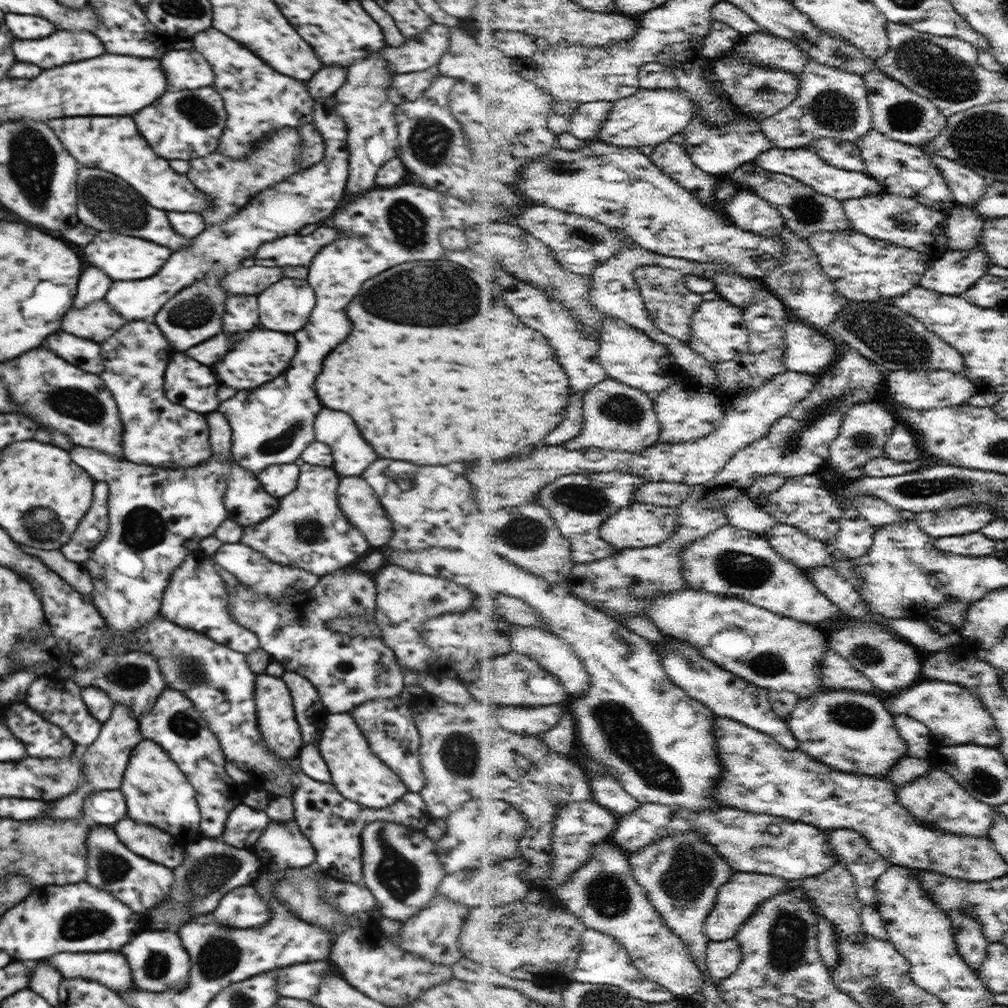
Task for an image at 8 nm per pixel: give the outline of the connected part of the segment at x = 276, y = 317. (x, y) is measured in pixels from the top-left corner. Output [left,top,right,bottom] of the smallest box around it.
[258,280,314,332]

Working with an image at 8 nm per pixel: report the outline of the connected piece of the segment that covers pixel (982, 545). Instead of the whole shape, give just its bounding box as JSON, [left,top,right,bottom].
[935,531,996,556]

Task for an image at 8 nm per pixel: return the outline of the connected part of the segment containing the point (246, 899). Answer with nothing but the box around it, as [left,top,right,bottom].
[211,883,268,928]

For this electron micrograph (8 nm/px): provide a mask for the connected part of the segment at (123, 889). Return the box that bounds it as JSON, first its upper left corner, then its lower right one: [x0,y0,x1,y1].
[85,824,173,916]

